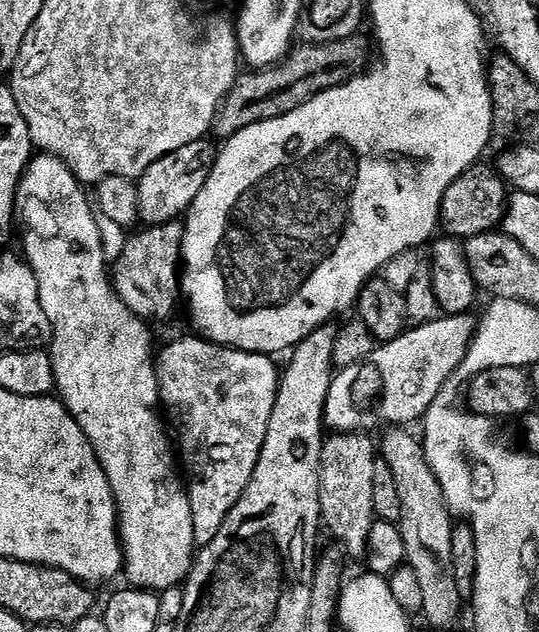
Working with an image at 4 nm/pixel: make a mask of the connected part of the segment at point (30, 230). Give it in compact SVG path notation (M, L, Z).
M35 155L18 183L16 197L16 220L20 232L22 228L21 255L34 271L40 306L44 306L44 314L48 314L54 331L48 351L54 367L57 395L72 418L76 418L80 430L84 430L88 442L92 442L92 450L112 486L114 503L118 505L118 535L124 557L124 576L130 579L127 581L133 587L161 594L179 587L194 566L196 545L192 534L190 493L180 475L172 440L159 412L158 369L155 353L150 353L151 325L132 314L116 294L106 255L102 253L96 208L85 191L82 181L77 180L60 158Z

